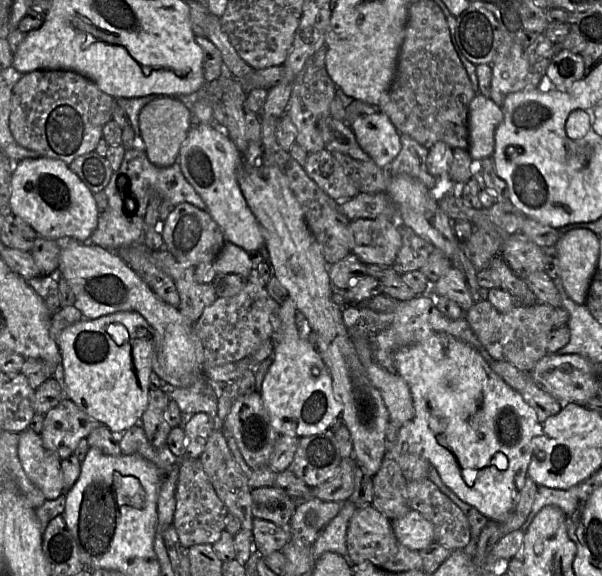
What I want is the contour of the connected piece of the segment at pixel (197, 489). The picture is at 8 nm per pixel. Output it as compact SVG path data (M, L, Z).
M186 456L179 461L179 475L175 491L175 512L172 525L175 527L183 547L214 544L225 530L227 508L219 499L200 459Z

